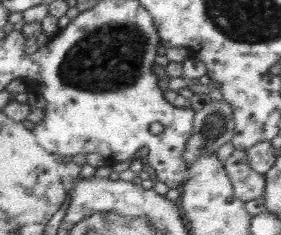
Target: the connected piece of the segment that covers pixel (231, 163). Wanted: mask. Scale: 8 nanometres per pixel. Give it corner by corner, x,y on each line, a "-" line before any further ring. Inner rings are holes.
235,150
224,161
224,168
231,180
235,198
247,202
264,194
264,174
257,173
249,167
246,150

